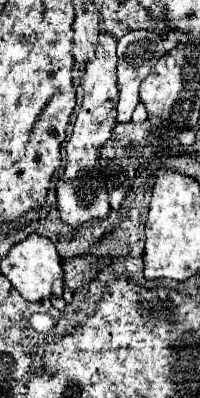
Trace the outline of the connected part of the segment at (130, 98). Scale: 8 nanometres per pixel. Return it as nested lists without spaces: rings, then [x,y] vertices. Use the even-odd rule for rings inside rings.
[[[129,31],[117,41],[117,81],[119,81],[119,101],[117,101],[117,121],[127,123],[131,121],[131,113],[135,105],[139,103],[139,85],[145,79],[145,75],[151,71],[151,67],[165,55],[163,49],[163,37],[153,31]]]

